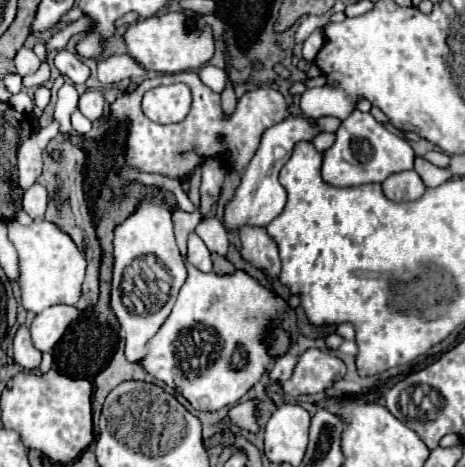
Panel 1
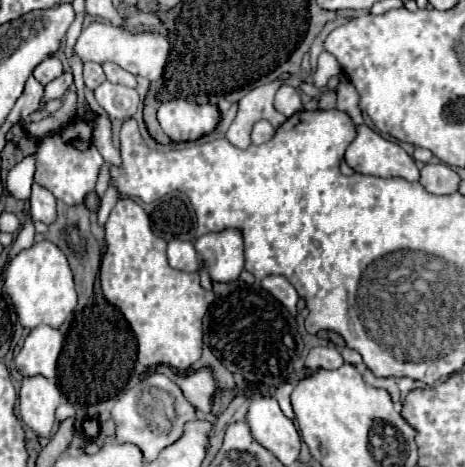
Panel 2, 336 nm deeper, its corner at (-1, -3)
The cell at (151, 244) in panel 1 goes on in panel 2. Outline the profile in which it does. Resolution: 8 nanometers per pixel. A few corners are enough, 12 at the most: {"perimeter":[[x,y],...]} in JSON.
{"perimeter":[[137,201],[105,225],[101,289],[145,367],[189,369],[215,295],[169,267]]}

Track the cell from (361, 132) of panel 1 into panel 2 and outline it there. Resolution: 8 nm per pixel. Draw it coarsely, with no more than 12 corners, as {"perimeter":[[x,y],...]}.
{"perimeter":[[367,125],[347,147],[361,175],[419,179],[415,161]]}

